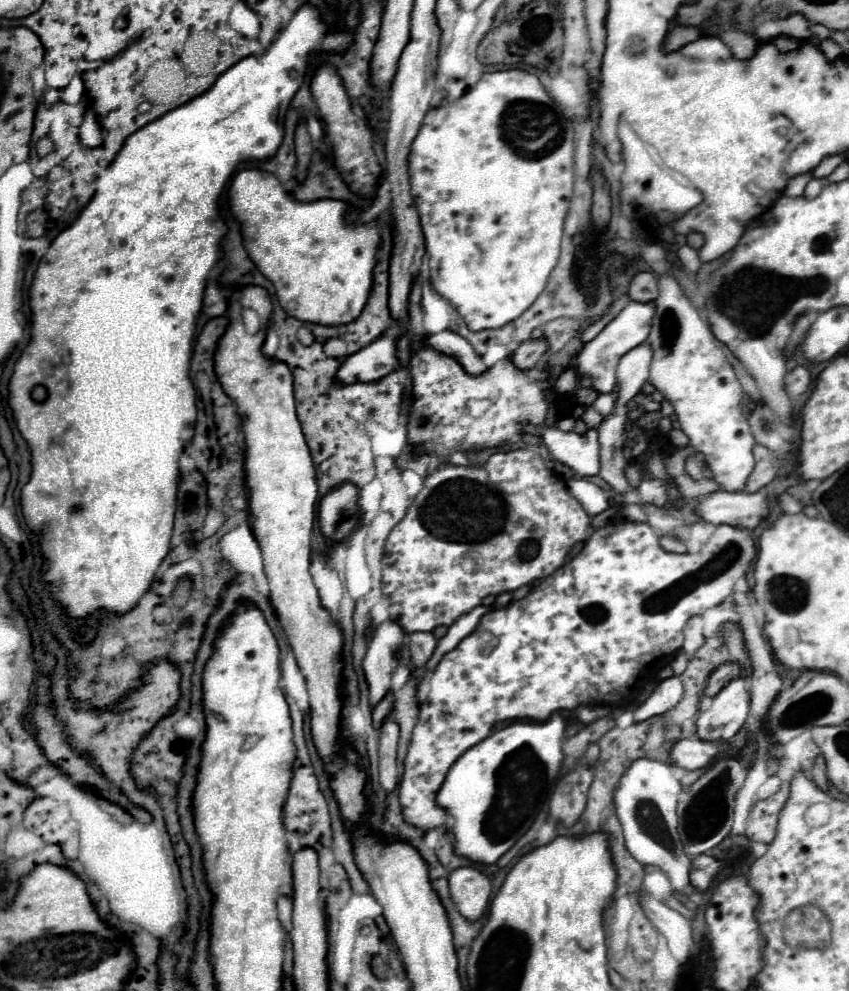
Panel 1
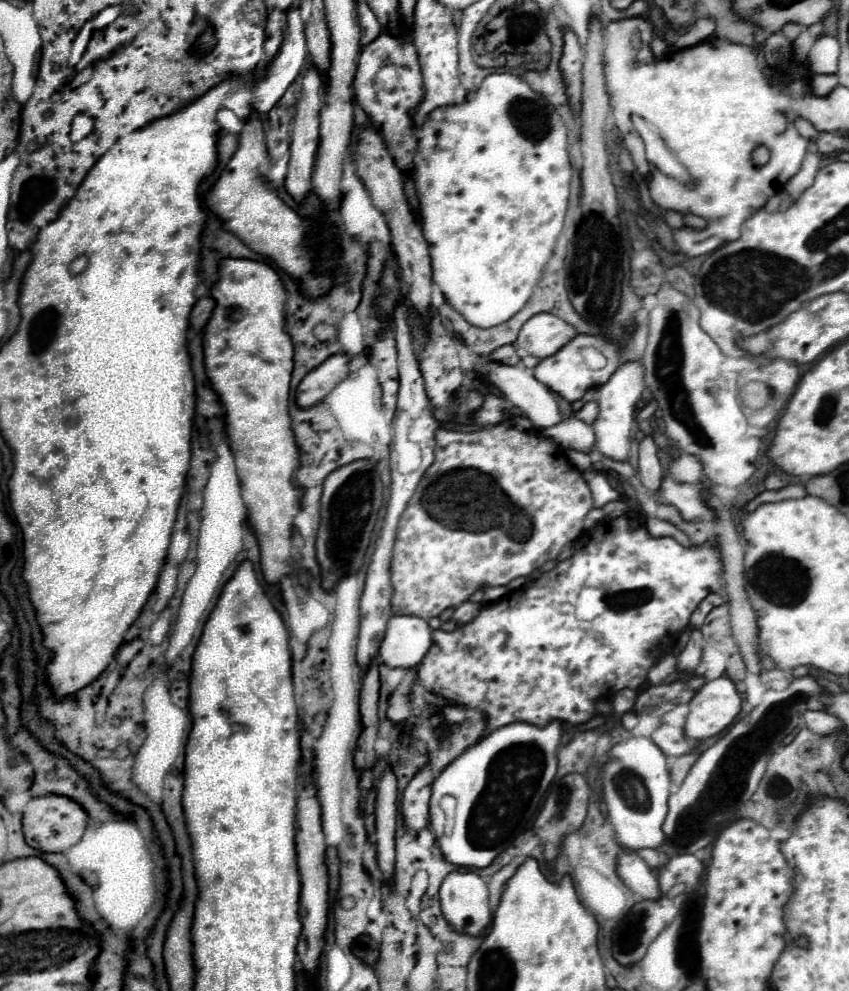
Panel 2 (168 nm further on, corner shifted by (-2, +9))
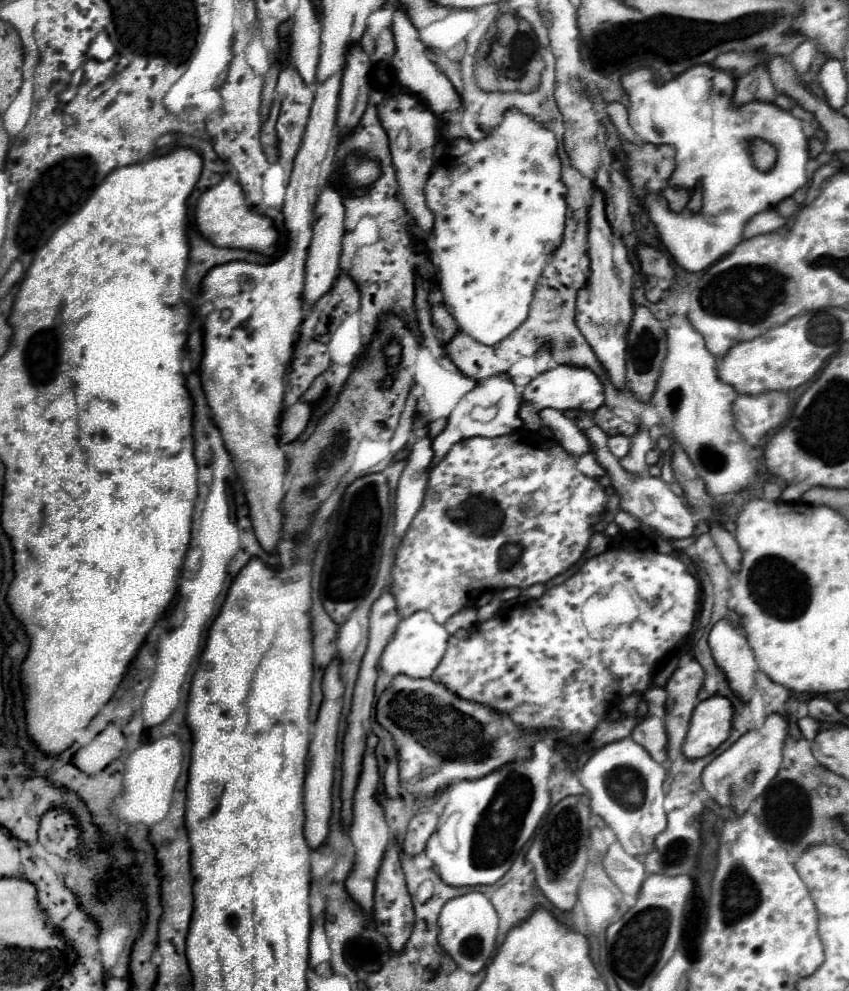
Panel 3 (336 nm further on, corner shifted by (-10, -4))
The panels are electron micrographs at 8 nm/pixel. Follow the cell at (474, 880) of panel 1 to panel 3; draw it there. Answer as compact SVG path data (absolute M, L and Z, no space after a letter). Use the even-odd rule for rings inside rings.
M473 890L461 896L451 898L441 914L439 914L439 944L441 948L455 960L455 964L465 970L465 972L479 972L487 960L491 958L495 950L495 940L497 940L497 912L491 904L491 900Z

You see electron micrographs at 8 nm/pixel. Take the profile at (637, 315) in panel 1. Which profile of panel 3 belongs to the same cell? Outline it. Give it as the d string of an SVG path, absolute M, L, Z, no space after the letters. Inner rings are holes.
M561 364L549 372L539 374L537 378L533 378L525 390L523 390L523 404L519 410L519 416L525 422L525 428L535 432L541 428L541 424L535 424L535 414L541 408L555 408L555 410L583 410L583 412L595 412L601 404L605 402L605 388L601 378L585 366L569 366L569 364Z

